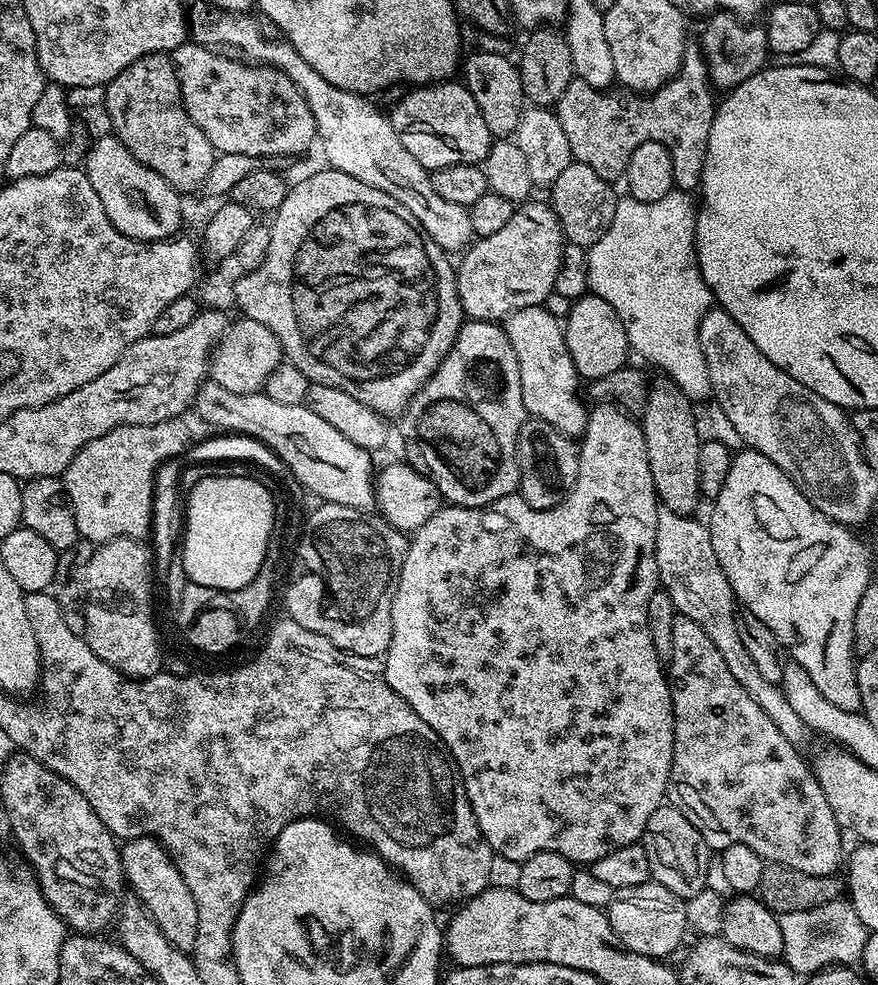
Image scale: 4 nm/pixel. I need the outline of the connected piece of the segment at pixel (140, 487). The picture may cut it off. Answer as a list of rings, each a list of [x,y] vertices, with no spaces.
[[[177,418],[153,424],[123,424],[78,450],[62,479],[83,539],[97,545],[119,536],[149,535],[156,472],[168,460],[183,457],[193,443],[186,421]]]

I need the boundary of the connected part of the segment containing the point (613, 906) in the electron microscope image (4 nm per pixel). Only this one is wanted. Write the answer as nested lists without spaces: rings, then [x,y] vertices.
[[[649,882],[642,886],[615,889],[606,911],[610,926],[614,934],[618,934],[622,946],[643,956],[668,958],[689,931],[684,907],[685,901],[666,890],[666,886]]]

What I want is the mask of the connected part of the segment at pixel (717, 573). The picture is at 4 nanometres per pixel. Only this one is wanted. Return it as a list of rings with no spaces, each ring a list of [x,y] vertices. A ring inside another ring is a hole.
[[[661,510],[658,514],[656,565],[660,575],[660,584],[670,594],[677,613],[698,622],[698,626],[702,626],[702,630],[706,630],[710,642],[714,642],[714,646],[718,646],[718,654],[722,654],[722,659],[725,660],[726,667],[730,669],[730,674],[734,674],[734,682],[738,682],[742,686],[742,690],[746,690],[746,694],[750,694],[750,698],[754,698],[754,702],[758,702],[758,706],[762,706],[762,710],[766,710],[770,722],[774,722],[774,726],[778,726],[778,730],[782,730],[782,734],[791,744],[803,745],[804,735],[806,735],[804,723],[800,721],[798,713],[790,706],[790,702],[786,702],[783,687],[779,684],[766,682],[766,678],[762,678],[762,674],[758,674],[758,666],[754,666],[754,661],[750,659],[750,653],[746,651],[746,645],[742,643],[736,621],[738,611],[736,595],[732,593],[730,582],[718,562],[718,554],[714,554],[714,542],[709,525],[705,521],[703,524],[702,521],[696,519],[695,515],[683,516],[665,510]]]

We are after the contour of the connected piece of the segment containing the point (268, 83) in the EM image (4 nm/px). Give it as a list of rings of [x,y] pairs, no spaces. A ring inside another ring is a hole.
[[[186,42],[171,53],[172,62],[176,65],[180,97],[190,118],[210,138],[212,147],[217,153],[250,154],[251,156],[282,156],[291,158],[308,147],[313,147],[316,140],[316,123],[314,114],[310,114],[310,106],[306,106],[306,98],[282,70],[270,68],[266,64],[241,62],[223,51],[207,48],[195,42]]]

